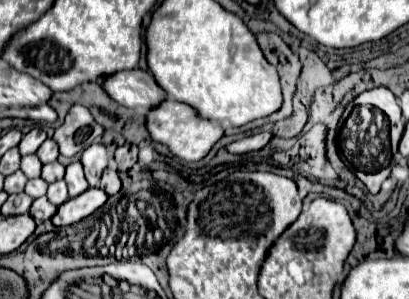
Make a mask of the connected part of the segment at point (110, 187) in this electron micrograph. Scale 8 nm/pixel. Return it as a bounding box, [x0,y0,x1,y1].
[100,169,120,195]

